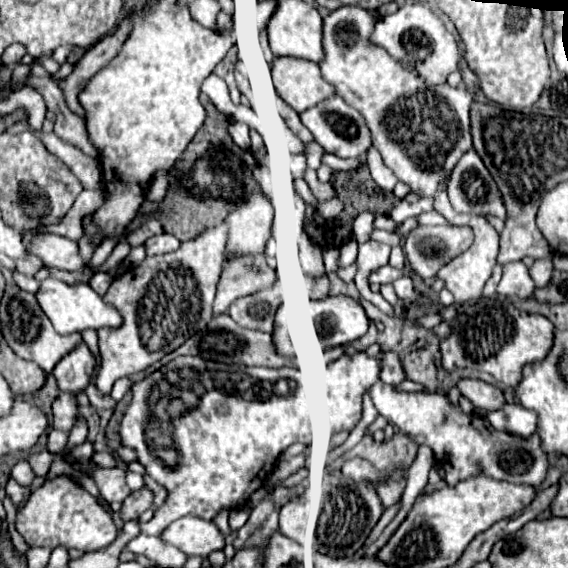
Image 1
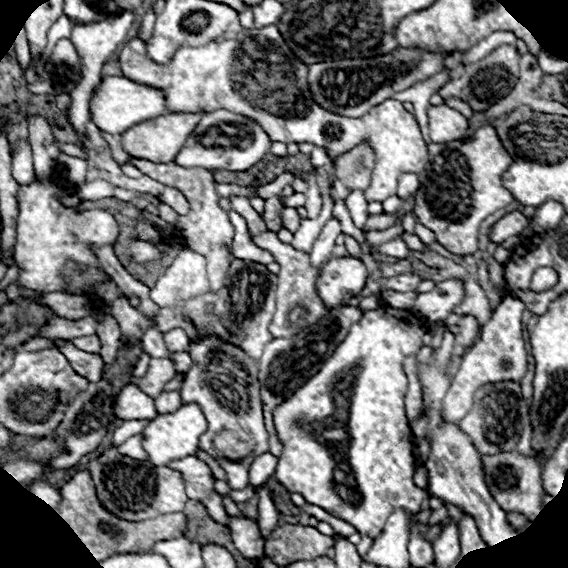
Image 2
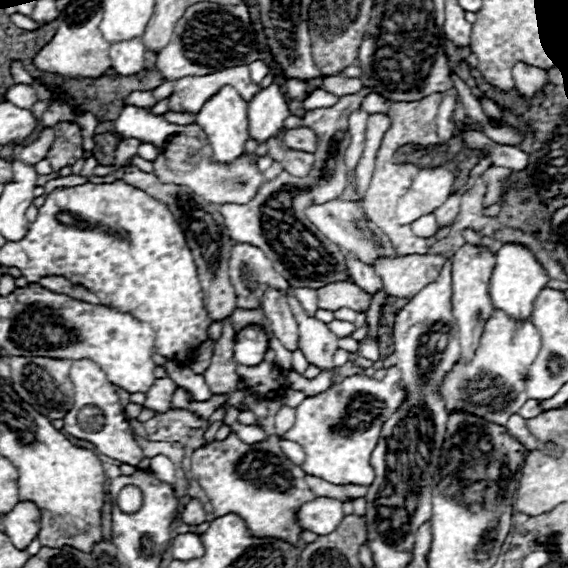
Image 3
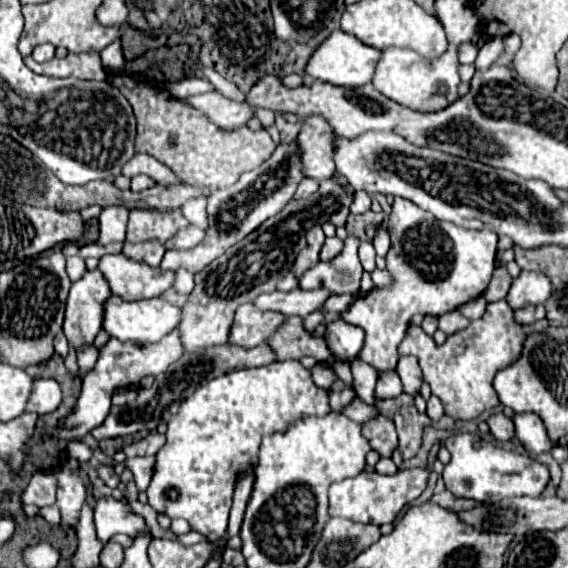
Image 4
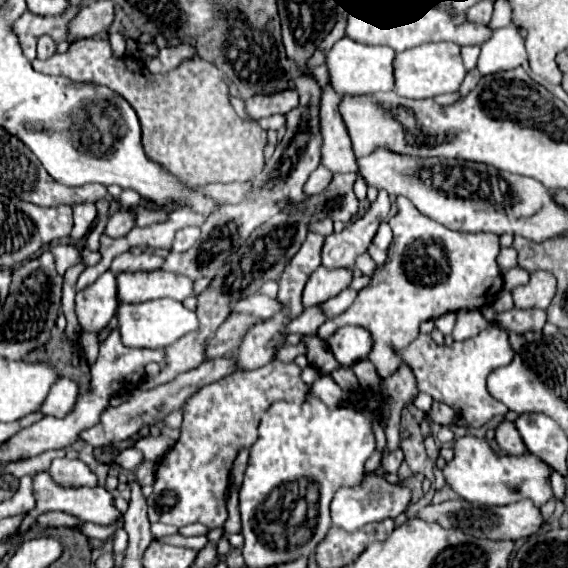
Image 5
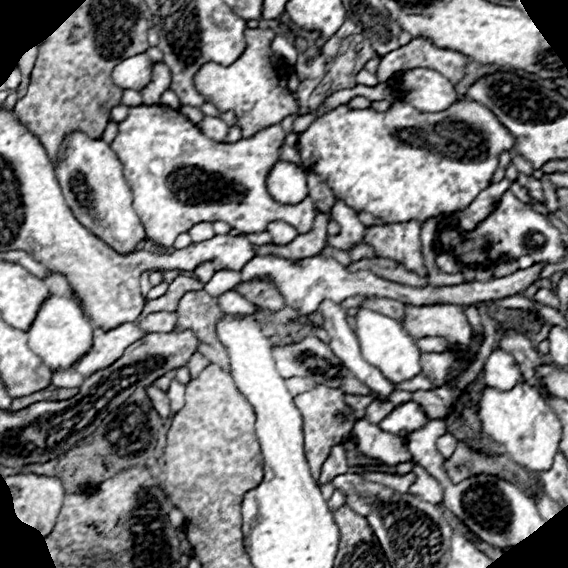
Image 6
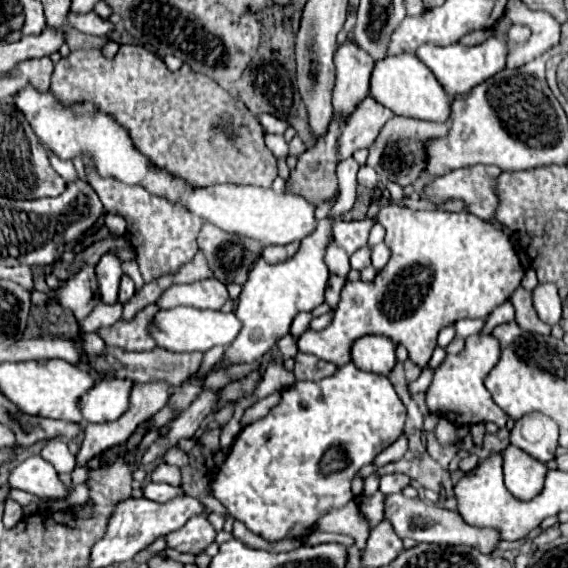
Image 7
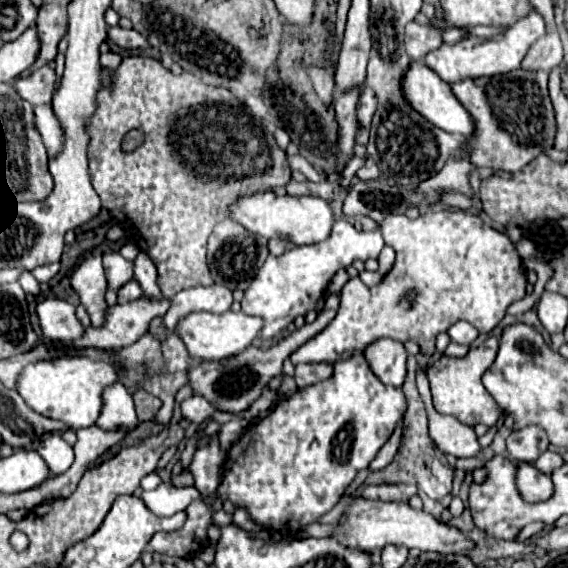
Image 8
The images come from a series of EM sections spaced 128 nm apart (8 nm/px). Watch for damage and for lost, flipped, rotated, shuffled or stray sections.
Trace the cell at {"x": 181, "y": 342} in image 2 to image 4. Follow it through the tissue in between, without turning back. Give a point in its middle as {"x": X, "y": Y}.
{"x": 188, "y": 239}

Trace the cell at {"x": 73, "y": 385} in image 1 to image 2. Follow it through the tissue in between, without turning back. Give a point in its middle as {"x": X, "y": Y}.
{"x": 200, "y": 483}

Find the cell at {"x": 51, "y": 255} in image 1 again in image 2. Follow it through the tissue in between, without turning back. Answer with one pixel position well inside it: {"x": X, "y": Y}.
{"x": 130, "y": 402}

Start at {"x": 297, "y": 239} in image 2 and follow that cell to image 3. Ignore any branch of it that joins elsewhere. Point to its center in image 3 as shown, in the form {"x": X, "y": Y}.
{"x": 308, "y": 298}

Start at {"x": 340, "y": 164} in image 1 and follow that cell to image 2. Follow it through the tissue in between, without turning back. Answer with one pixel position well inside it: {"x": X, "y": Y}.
{"x": 99, "y": 189}

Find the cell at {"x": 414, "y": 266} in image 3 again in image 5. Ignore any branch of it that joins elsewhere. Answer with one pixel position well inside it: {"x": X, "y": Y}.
{"x": 338, "y": 155}

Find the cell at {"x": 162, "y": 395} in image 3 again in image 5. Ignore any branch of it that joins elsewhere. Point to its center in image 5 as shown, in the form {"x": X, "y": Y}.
{"x": 391, "y": 461}

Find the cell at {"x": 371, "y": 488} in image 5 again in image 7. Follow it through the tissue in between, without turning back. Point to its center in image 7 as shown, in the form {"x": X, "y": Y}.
{"x": 348, "y": 520}

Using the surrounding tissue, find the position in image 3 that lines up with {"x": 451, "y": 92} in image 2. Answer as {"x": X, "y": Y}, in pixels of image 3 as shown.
{"x": 344, "y": 531}

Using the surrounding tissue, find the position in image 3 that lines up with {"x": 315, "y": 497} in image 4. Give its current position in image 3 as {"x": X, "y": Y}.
{"x": 81, "y": 354}

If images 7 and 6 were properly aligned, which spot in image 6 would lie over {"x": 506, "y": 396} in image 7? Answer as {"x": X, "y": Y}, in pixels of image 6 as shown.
{"x": 235, "y": 40}

